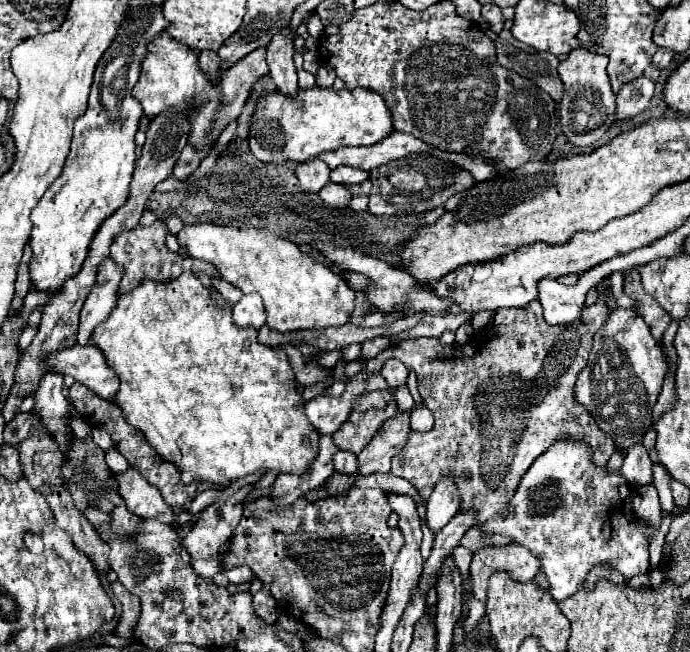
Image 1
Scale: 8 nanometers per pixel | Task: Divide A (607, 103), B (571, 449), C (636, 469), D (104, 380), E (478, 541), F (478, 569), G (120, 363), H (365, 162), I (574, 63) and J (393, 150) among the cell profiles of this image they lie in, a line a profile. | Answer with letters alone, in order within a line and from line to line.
A I
B
C
D
E
F
G
H J

